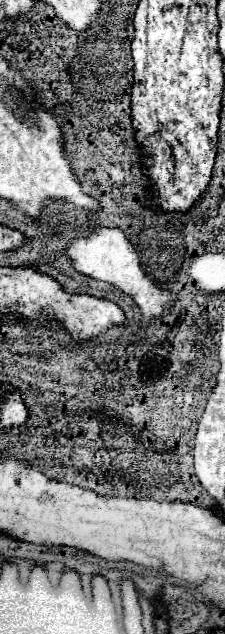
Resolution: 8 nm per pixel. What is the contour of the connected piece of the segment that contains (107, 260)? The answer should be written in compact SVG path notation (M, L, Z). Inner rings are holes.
M98 227L92 235L78 235L76 239L70 241L68 247L68 257L72 259L72 265L76 271L90 275L94 279L100 281L108 281L114 283L116 287L124 287L122 291L126 295L130 295L136 305L140 307L142 315L144 315L144 323L150 323L152 319L156 319L158 315L162 315L162 311L170 309L170 305L174 303L176 295L172 295L170 291L164 291L160 287L156 287L140 269L140 259L136 257L136 251L132 247L132 243L126 239L126 235L120 229L106 229L106 227Z

